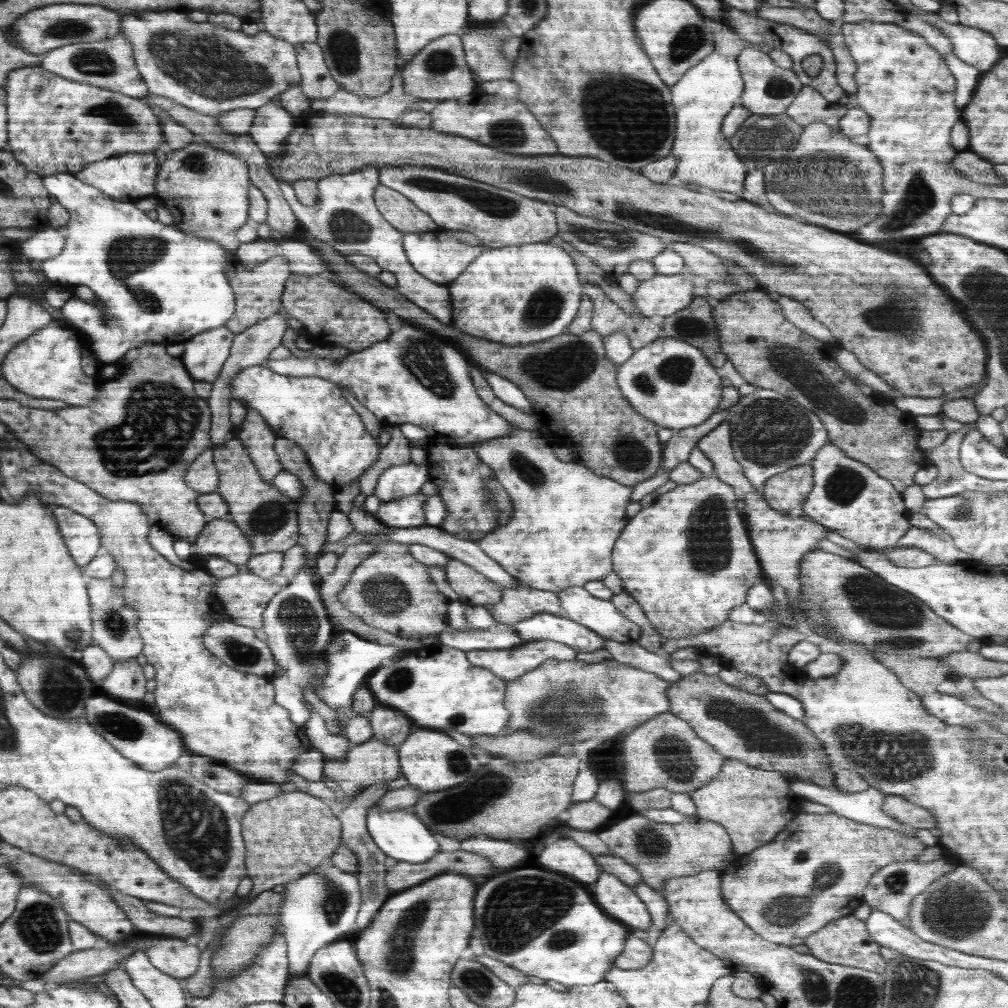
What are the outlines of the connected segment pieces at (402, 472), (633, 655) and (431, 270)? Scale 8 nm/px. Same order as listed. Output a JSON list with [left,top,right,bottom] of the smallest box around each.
[[373,461,429,502],[603,638,681,683],[403,229,483,286]]

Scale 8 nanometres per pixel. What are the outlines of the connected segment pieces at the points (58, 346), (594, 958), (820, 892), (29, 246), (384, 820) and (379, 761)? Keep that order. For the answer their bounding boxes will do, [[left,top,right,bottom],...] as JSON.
[[2,320,96,406],[473,868,630,987],[719,813,926,946],[21,226,65,266],[367,803,440,864],[324,738,402,797]]

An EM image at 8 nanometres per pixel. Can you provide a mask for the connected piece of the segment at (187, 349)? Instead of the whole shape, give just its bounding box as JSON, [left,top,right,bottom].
[180,328,235,383]

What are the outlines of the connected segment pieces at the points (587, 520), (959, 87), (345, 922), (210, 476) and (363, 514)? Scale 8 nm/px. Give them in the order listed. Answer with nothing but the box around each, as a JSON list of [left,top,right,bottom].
[[468,425,631,593],[940,53,978,110],[280,861,361,981],[185,448,220,493],[337,506,450,638]]

